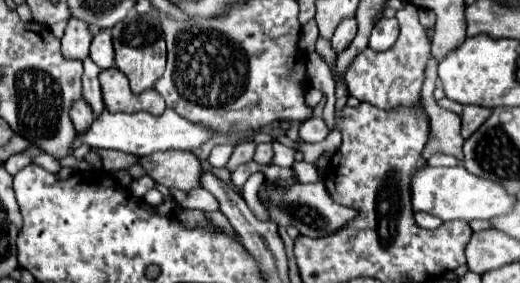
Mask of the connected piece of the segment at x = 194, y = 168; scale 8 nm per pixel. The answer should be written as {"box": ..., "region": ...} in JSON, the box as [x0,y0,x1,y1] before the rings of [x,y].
{"box":[139,150,201,192],"region":[[[165,150],[149,156],[141,156],[139,164],[155,182],[189,192],[199,186],[201,162],[189,150]]]}

